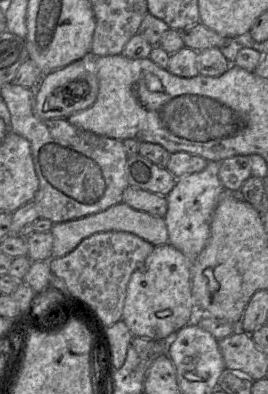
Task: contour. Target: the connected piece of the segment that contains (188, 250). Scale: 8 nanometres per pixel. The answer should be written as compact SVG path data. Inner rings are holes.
M208 161L204 170L177 178L174 187L166 195L168 208L163 218L168 230L168 243L182 252L191 263L196 260L209 240L212 215L220 195L225 190L218 177L219 166L220 162Z

